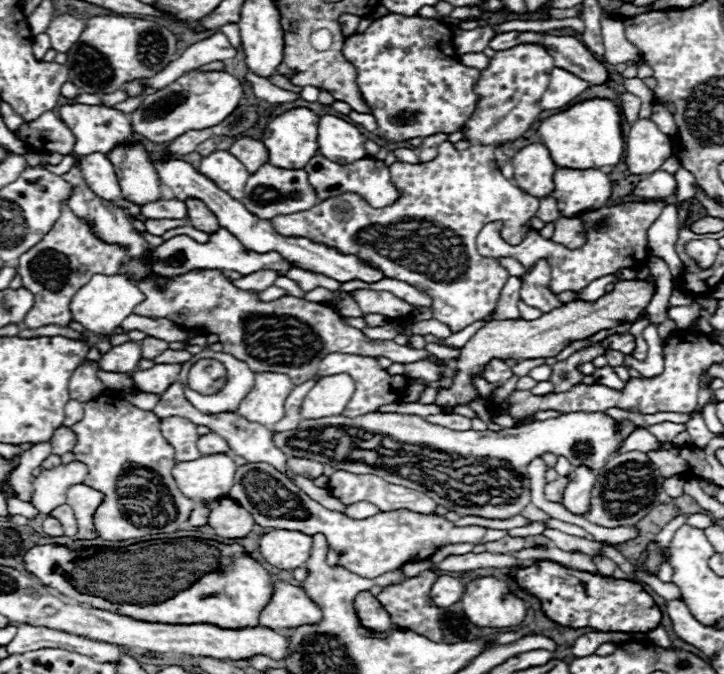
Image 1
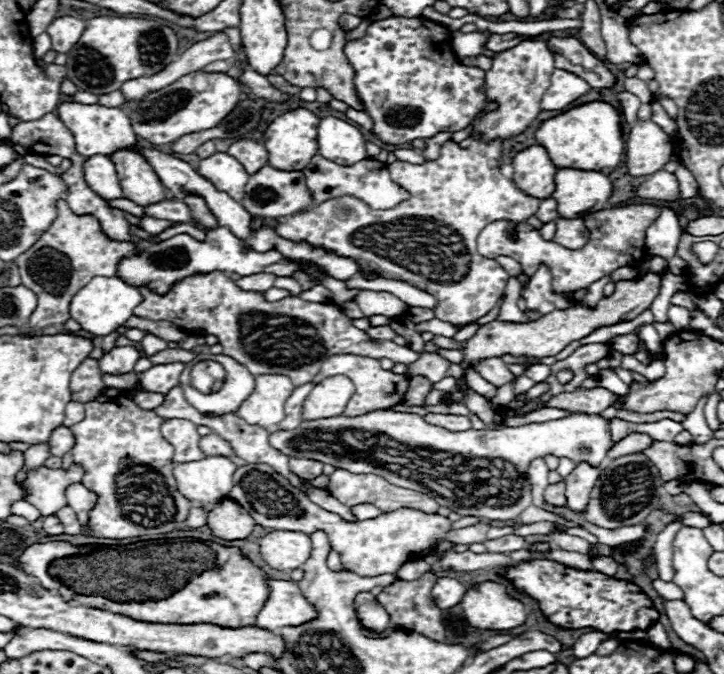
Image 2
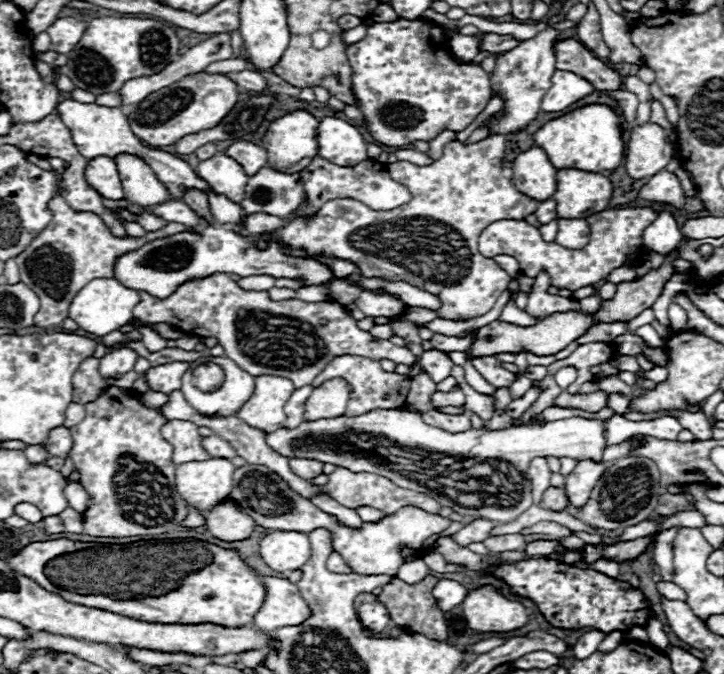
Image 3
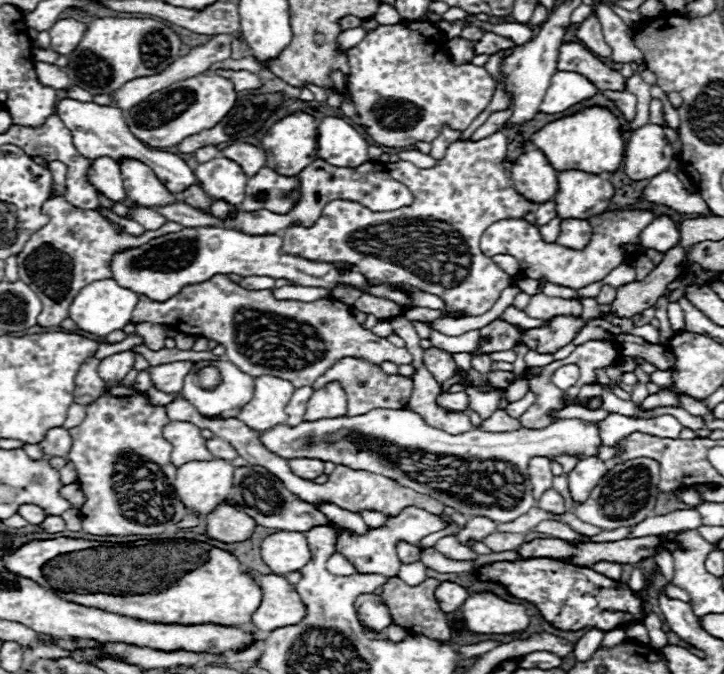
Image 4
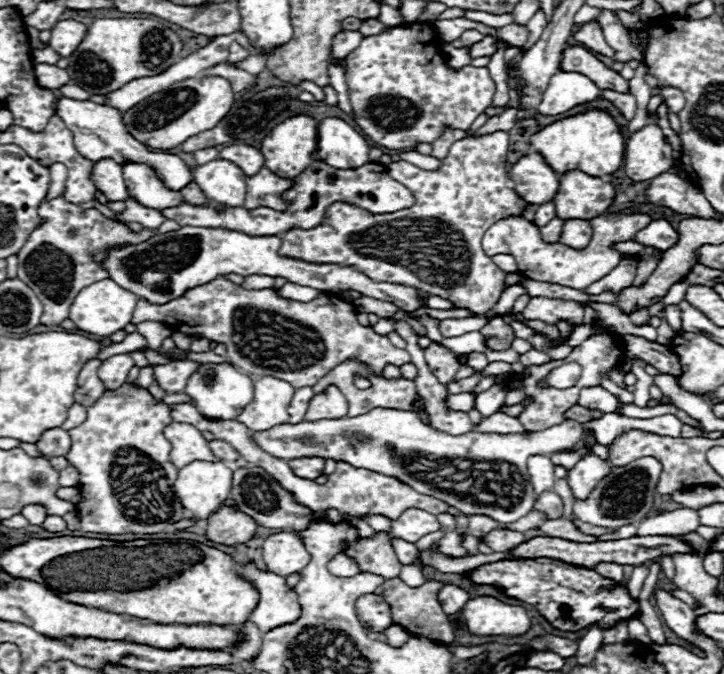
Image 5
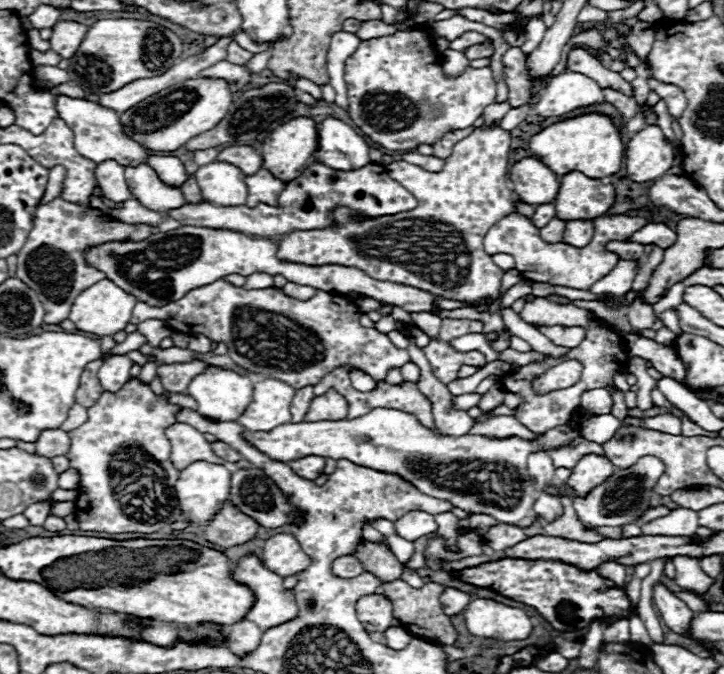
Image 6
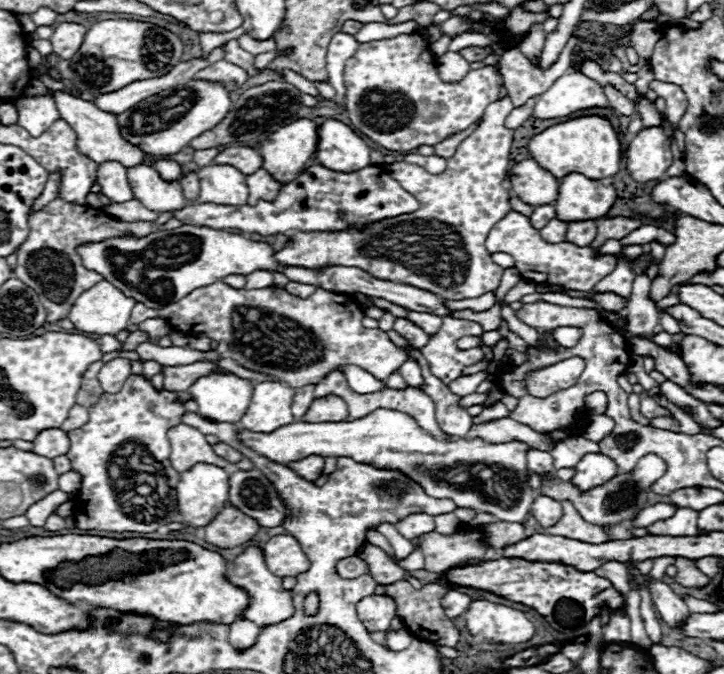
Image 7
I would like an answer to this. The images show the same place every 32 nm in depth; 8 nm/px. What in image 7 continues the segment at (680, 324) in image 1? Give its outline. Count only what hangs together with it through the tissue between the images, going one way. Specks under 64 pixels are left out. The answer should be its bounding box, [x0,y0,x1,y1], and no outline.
[659,314,680,334]

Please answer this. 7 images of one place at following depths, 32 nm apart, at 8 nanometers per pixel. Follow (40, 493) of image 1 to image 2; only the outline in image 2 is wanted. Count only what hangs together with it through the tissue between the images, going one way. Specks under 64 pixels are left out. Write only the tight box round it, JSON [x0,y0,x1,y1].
[28,464,84,516]

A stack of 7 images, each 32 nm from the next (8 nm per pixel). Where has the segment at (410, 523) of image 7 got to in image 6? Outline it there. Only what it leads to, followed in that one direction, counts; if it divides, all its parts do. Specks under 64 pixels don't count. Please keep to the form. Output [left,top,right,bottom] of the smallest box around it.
[394,510,438,540]

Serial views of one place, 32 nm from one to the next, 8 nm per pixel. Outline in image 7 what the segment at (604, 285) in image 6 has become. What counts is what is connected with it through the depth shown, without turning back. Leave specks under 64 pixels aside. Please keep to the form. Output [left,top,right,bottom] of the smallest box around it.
[592,260,634,296]

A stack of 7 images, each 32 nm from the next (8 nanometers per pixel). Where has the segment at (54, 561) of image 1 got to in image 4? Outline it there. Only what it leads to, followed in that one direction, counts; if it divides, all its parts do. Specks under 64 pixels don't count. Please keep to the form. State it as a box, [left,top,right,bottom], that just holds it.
[2,538,102,586]

